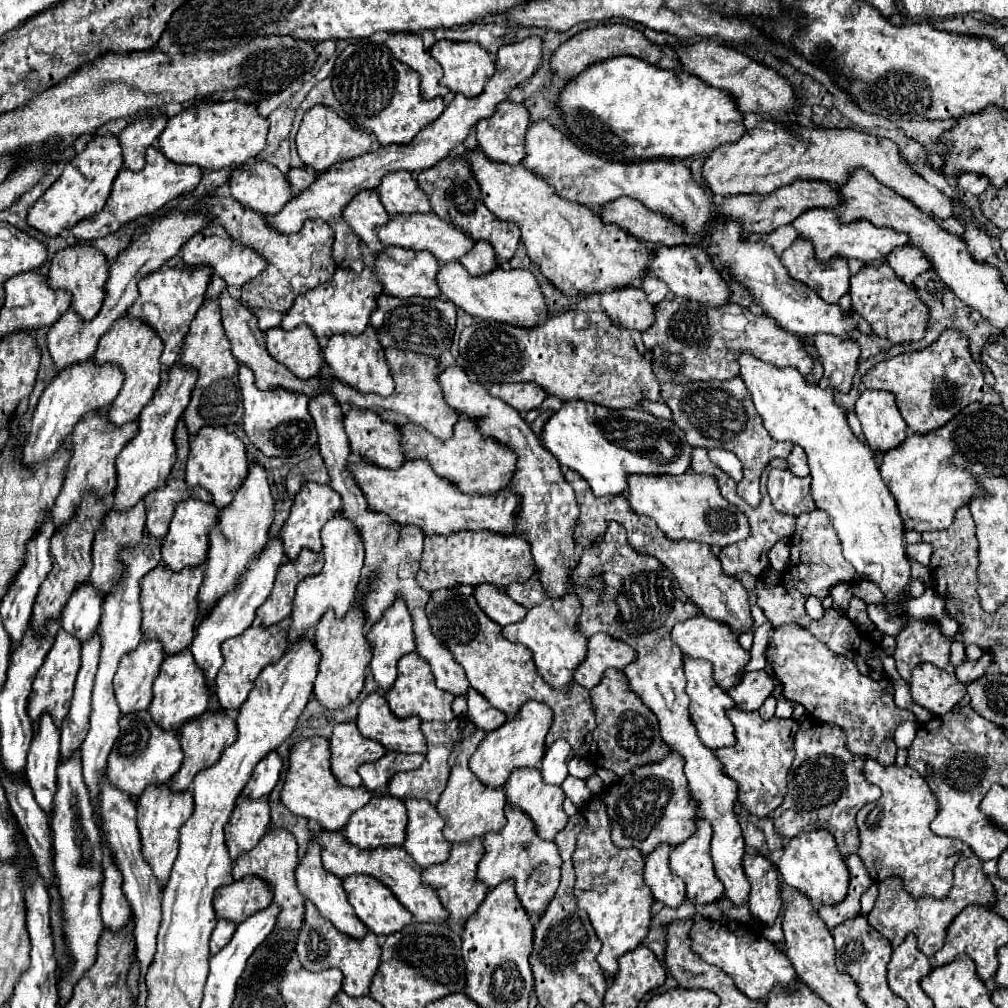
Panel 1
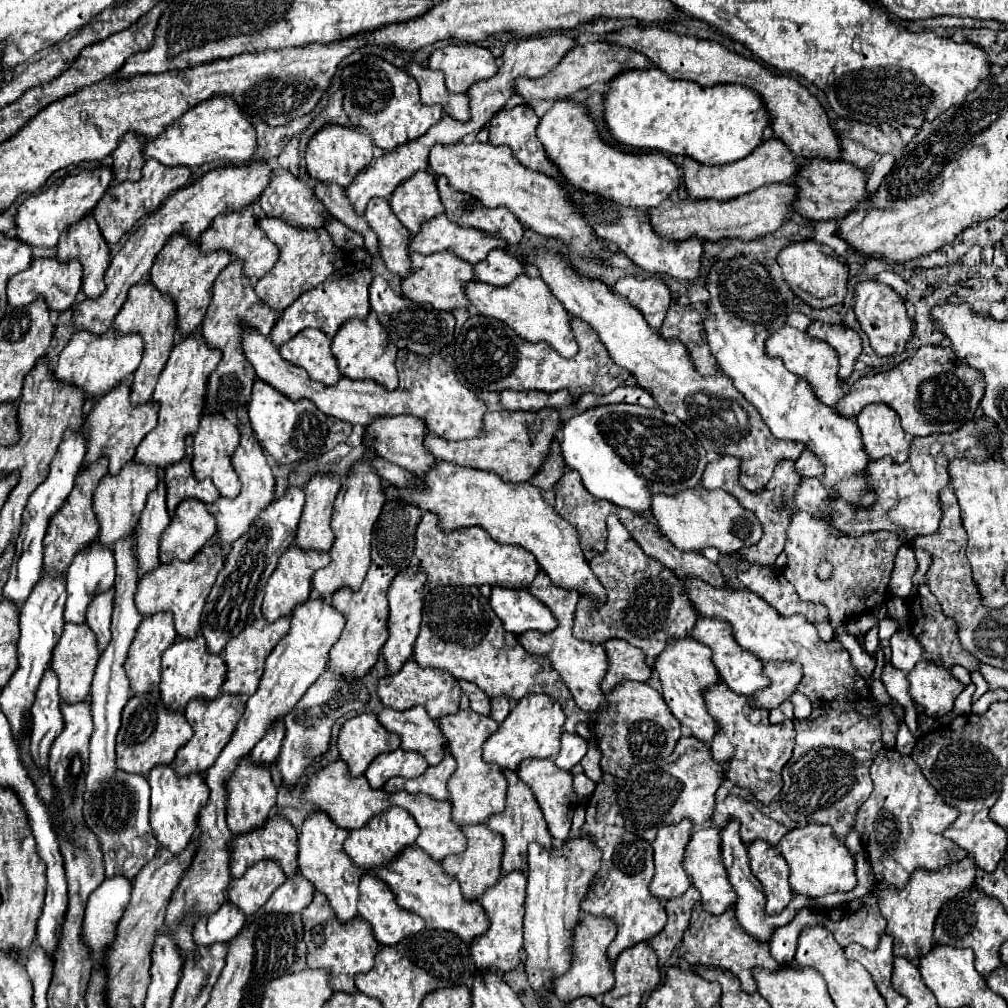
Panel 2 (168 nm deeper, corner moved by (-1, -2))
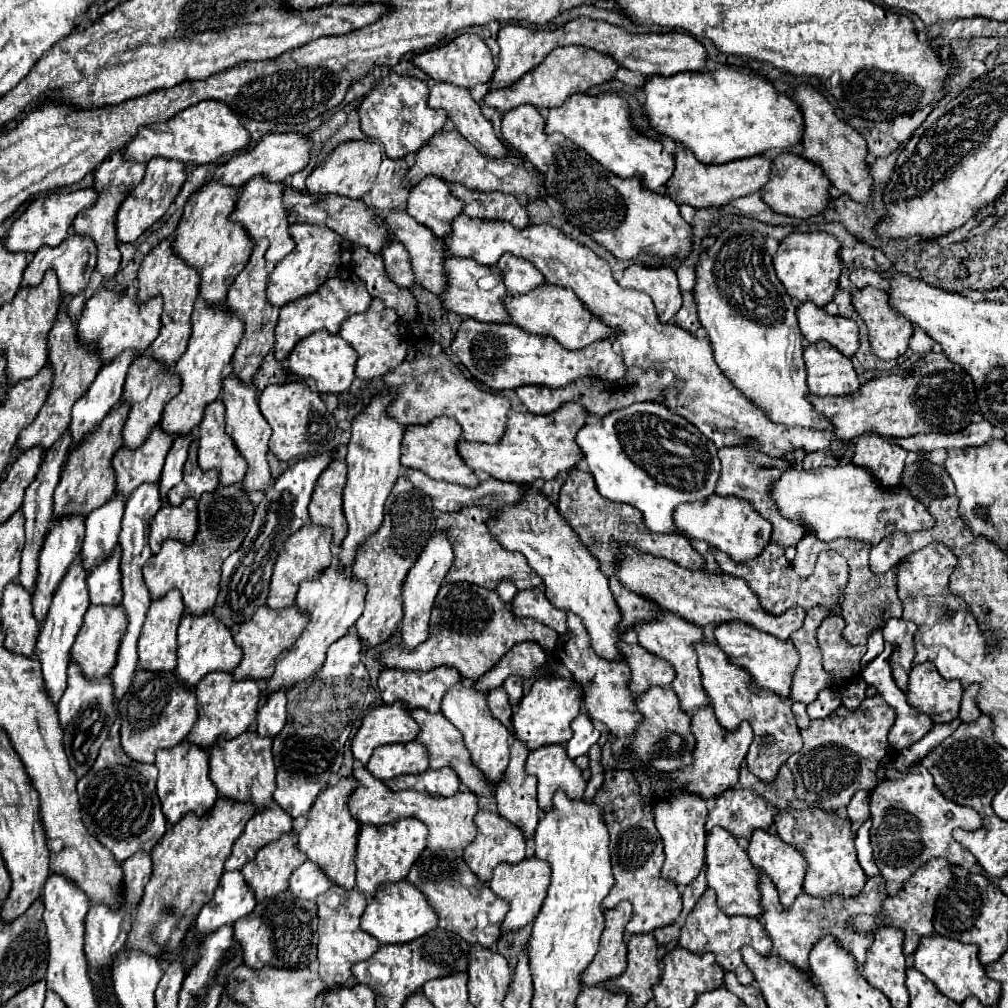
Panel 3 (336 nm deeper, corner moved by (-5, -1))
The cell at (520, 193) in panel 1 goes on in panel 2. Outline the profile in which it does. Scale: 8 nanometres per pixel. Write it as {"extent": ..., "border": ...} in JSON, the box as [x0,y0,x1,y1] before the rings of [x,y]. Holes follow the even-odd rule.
{"extent":[430,143,608,265],"border":[[[492,143],[434,145],[430,151],[430,167],[436,175],[444,175],[454,189],[474,195],[486,207],[508,207],[530,231],[562,241],[572,253],[578,253],[584,259],[608,265],[608,259],[604,257],[608,251],[604,239],[594,235],[586,215],[572,205],[574,201],[566,195],[562,185],[546,173],[522,167],[508,147],[496,147]]]}

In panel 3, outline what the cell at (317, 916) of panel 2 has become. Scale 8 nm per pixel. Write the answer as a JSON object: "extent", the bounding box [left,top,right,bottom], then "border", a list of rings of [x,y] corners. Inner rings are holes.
{"extent":[318,886,378,990],"border":[[[332,886],[326,894],[318,896],[318,960],[320,960],[320,978],[326,982],[330,990],[352,988],[356,978],[352,974],[352,964],[368,960],[378,950],[378,940],[366,934],[360,928],[360,916],[368,904],[366,896],[356,888],[344,890],[340,886]]]}

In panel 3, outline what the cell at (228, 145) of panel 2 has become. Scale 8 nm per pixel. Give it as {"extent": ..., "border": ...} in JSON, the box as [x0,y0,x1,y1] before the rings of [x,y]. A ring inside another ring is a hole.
{"extent":[122,100,250,164],"border":[[[204,100],[178,112],[166,122],[150,124],[138,130],[134,140],[130,140],[122,148],[122,156],[134,162],[150,162],[152,158],[162,156],[170,160],[180,160],[184,164],[210,164],[222,154],[244,150],[248,142],[250,142],[250,134],[226,104],[216,100]]]}

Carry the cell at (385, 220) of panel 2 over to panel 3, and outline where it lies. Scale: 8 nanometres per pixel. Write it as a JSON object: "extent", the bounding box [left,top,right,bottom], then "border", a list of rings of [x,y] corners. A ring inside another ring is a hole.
{"extent":[386,210,448,296],"border":[[[392,210],[386,216],[386,224],[410,252],[416,282],[432,294],[442,296],[442,290],[446,290],[446,274],[442,274],[442,262],[448,258],[444,240],[434,238],[426,226],[418,224],[414,218],[400,210]]]}

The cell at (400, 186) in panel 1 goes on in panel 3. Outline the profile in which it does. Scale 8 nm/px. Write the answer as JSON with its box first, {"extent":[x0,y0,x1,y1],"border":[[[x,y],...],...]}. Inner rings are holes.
{"extent":[406,176,464,238],"border":[[[426,176],[420,180],[408,198],[406,212],[428,226],[438,238],[450,236],[450,222],[462,212],[464,202],[450,194],[448,182],[436,176]]]}

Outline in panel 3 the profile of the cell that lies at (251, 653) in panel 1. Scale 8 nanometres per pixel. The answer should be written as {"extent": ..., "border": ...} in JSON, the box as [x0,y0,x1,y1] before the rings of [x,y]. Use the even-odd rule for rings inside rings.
{"extent":[232,606,308,680],"border":[[[260,606],[256,610],[256,614],[244,622],[238,630],[238,634],[234,636],[234,640],[242,646],[244,650],[244,658],[242,662],[236,666],[236,670],[232,672],[232,676],[236,680],[268,680],[274,674],[274,666],[276,666],[276,658],[294,642],[298,640],[298,634],[302,634],[302,630],[308,624],[308,614],[302,614],[302,610],[298,610],[298,606],[290,606],[284,610],[272,610],[270,606]]]}

